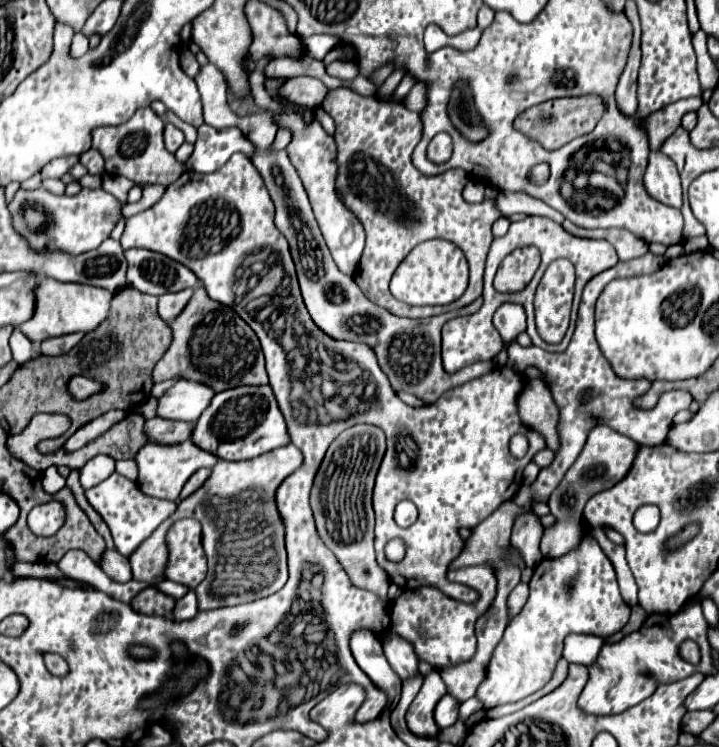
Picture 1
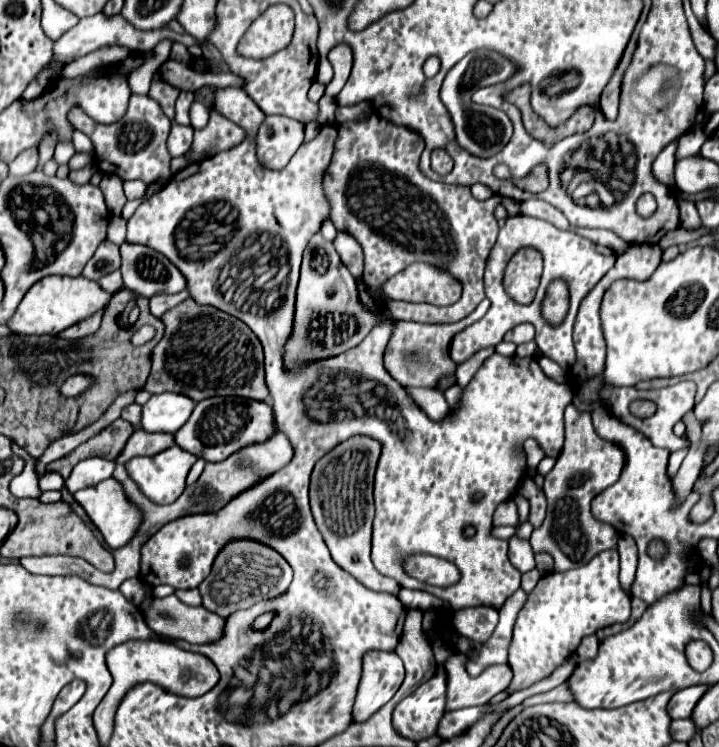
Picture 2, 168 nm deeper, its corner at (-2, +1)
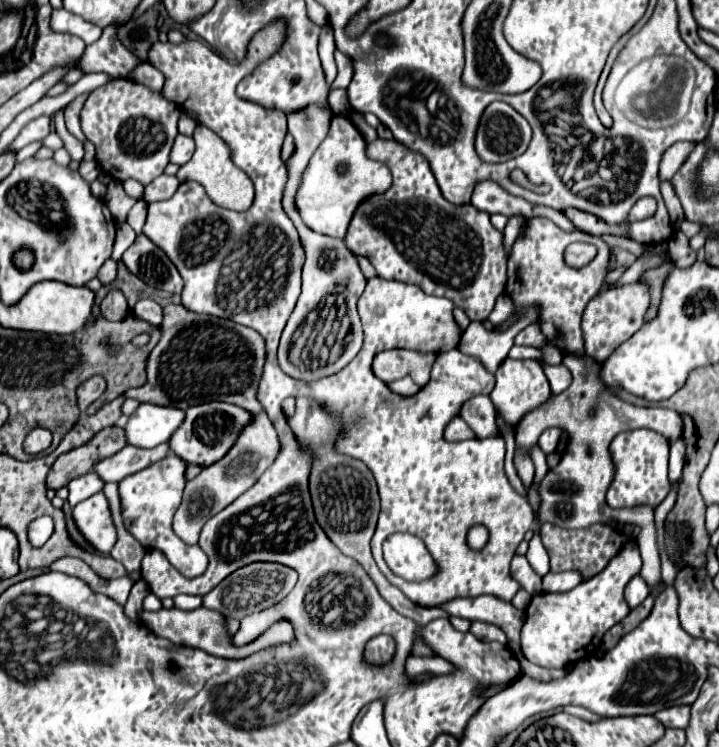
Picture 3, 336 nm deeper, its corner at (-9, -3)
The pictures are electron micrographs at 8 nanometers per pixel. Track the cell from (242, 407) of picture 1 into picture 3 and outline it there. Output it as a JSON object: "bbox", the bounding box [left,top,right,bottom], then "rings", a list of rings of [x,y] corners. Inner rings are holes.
{"bbox":[168,402,252,466],"rings":[[[208,402],[192,406],[186,410],[186,418],[180,424],[180,428],[172,434],[172,440],[168,442],[170,450],[184,462],[210,466],[228,452],[228,448],[236,442],[236,434],[240,434],[240,428],[244,428],[244,424],[248,424],[250,418],[252,418],[250,412],[242,410],[240,406],[224,402]]]}

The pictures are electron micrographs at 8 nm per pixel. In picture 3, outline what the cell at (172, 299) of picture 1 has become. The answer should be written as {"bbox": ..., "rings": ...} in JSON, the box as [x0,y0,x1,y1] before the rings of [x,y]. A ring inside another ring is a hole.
{"bbox":[134,298,162,326],"rings":[[[142,298],[134,306],[134,314],[140,316],[140,320],[146,320],[152,326],[158,326],[162,322],[162,306],[156,300]]]}

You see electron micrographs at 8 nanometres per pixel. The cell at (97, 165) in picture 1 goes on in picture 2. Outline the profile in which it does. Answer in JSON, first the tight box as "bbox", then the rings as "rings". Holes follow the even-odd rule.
{"bbox":[73,130,93,156],"rings":[[[75,130],[75,134],[73,134],[73,146],[75,146],[75,150],[77,152],[85,152],[85,154],[89,154],[89,156],[93,156],[93,144],[91,144],[91,140],[83,134],[83,132],[79,132],[79,130]]]}

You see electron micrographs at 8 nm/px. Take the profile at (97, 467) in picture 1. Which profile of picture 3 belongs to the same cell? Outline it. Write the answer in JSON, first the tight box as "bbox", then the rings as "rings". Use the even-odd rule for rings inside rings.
{"bbox":[68,472,104,508],"rings":[[[92,472],[70,480],[70,484],[68,484],[68,490],[70,490],[68,504],[74,508],[78,502],[82,502],[82,500],[94,496],[96,492],[100,492],[102,486],[104,486],[104,482],[98,476],[92,476]]]}

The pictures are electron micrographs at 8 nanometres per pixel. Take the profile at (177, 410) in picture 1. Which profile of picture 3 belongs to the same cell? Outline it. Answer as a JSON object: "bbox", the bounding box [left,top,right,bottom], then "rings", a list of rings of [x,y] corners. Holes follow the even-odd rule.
{"bbox":[124,404,184,448],"rings":[[[140,404],[124,426],[126,442],[136,448],[156,448],[168,442],[172,432],[184,420],[184,412],[176,408],[160,408],[156,404]]]}

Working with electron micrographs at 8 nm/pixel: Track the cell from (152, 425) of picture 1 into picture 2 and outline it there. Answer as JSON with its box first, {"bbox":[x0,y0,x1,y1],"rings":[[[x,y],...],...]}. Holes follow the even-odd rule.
{"bbox":[115,428,175,464],"rings":[[[137,428],[133,432],[133,436],[129,438],[125,450],[121,452],[121,456],[115,460],[117,464],[125,464],[127,460],[131,460],[133,456],[153,456],[159,454],[163,450],[167,450],[169,446],[175,444],[175,436],[173,434],[165,434],[165,432],[145,432],[143,428]]]}

